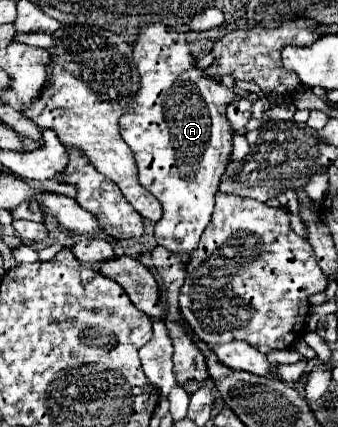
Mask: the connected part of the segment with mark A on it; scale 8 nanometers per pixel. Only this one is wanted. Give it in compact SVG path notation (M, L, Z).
M155 23L143 27L137 45L133 49L135 65L141 75L139 93L135 95L133 105L127 113L119 119L121 135L125 143L135 153L137 169L139 169L139 183L153 193L159 203L163 205L163 217L155 223L155 239L159 245L169 249L171 253L187 259L195 245L199 245L199 237L207 227L211 213L213 213L213 197L217 193L217 185L231 155L231 135L233 129L225 117L225 105L235 101L235 95L225 89L215 79L207 77L203 71L195 69L195 59L189 55L189 47L183 39L183 33Z

